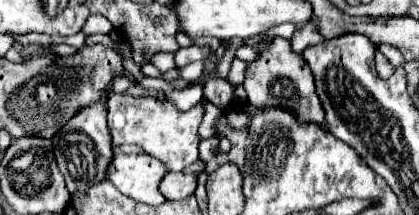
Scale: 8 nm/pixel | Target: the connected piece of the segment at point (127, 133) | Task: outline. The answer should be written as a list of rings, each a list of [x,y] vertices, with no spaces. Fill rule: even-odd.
[[[112,93],[108,97],[108,127],[112,133],[112,143],[116,147],[124,143],[140,145],[148,155],[160,159],[168,171],[184,171],[198,159],[198,127],[204,117],[204,105],[208,99],[202,99],[188,111],[180,111],[168,99],[158,97],[132,97],[124,93]]]

